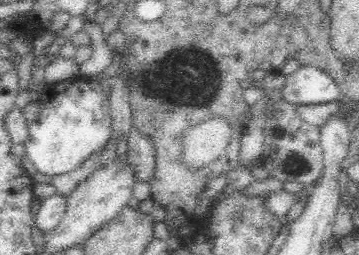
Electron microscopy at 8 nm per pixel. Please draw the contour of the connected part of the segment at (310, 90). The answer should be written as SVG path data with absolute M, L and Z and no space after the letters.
M308 66L286 77L280 93L280 99L296 106L327 104L340 97L338 86L328 74Z

